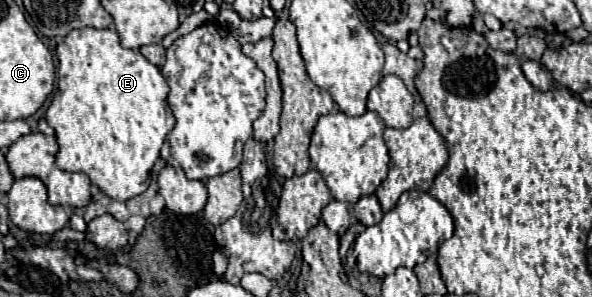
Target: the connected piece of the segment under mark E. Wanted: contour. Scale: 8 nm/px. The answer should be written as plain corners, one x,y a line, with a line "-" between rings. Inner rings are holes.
113,28
71,30
55,52
59,58
59,86
45,118
57,136
57,166
65,172
85,172
95,186
119,202
143,194
149,186
149,172
159,158
159,150
175,126
167,104
169,86
163,74
137,50
121,48
119,34

